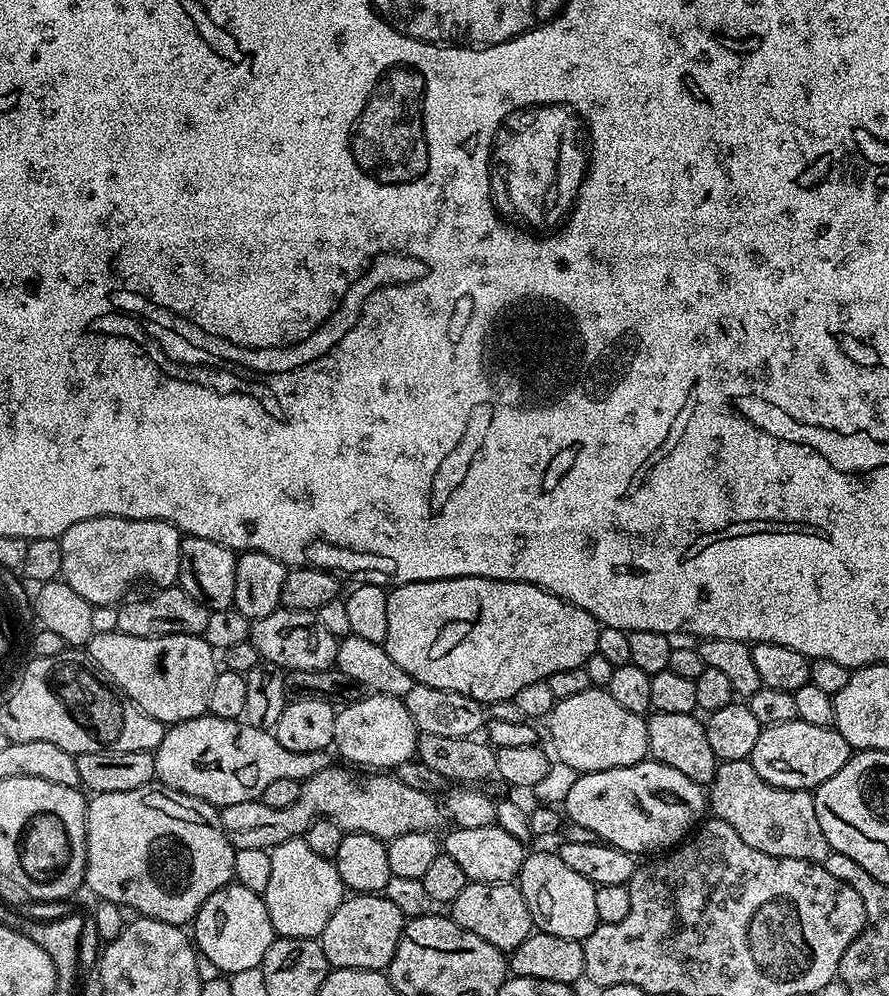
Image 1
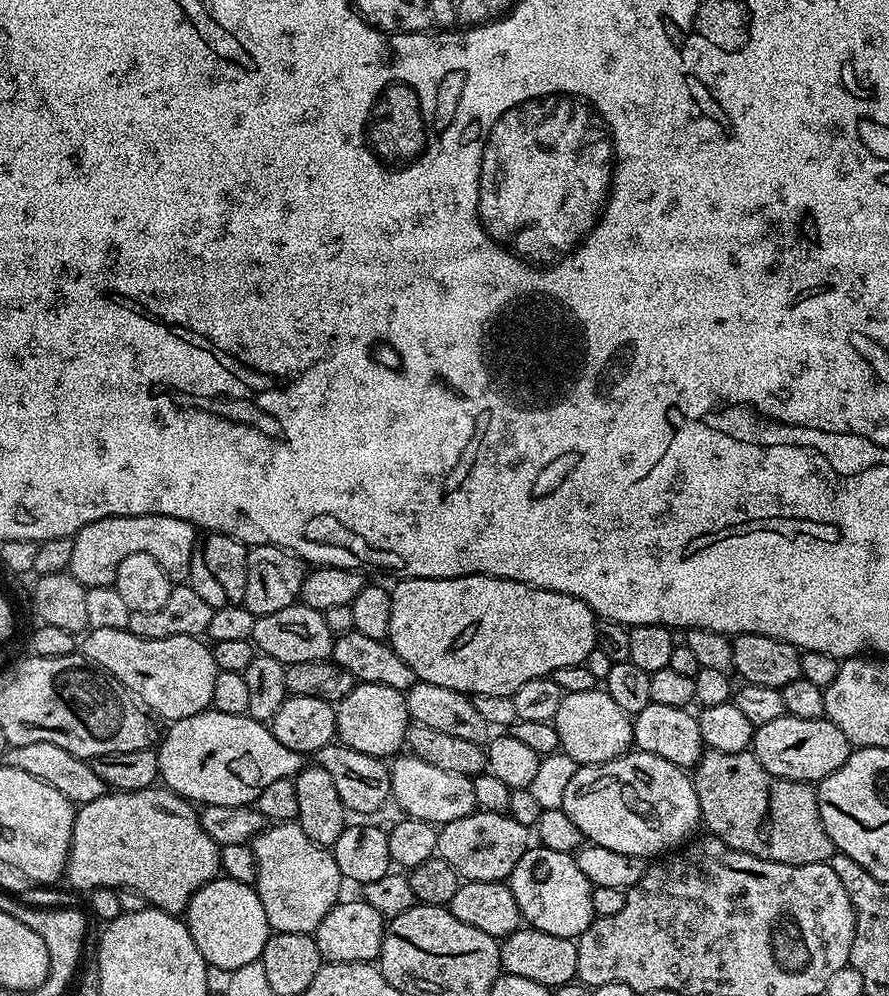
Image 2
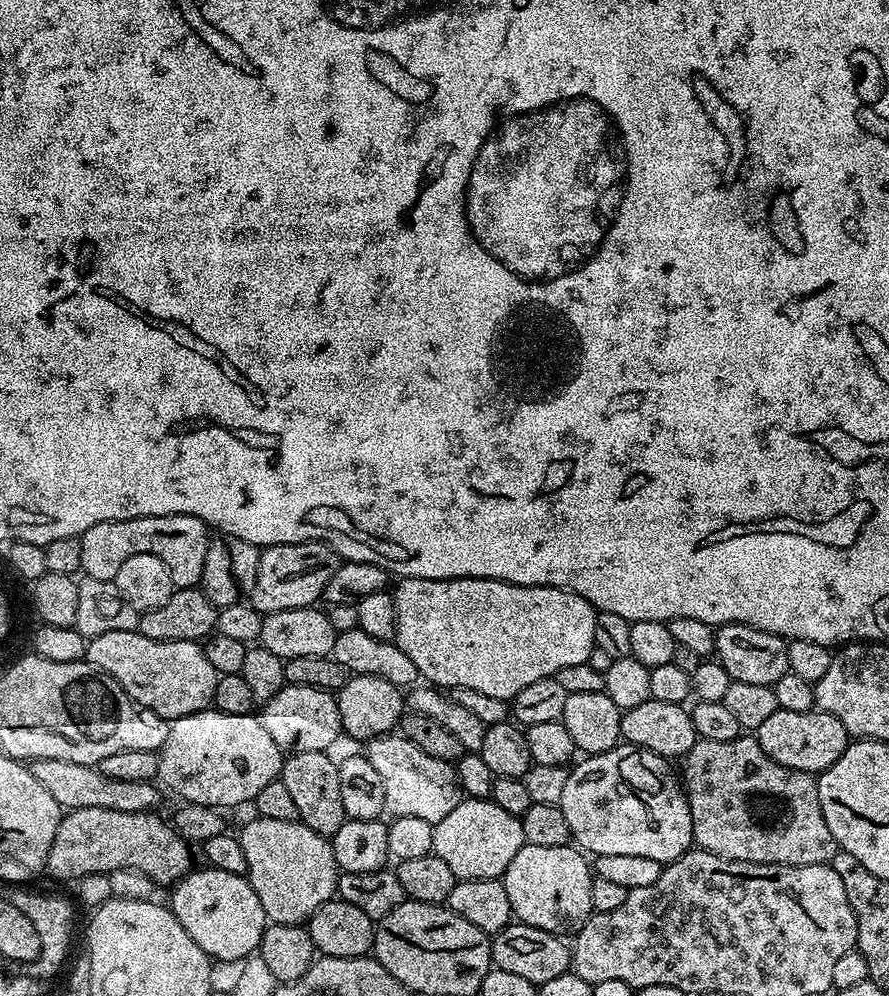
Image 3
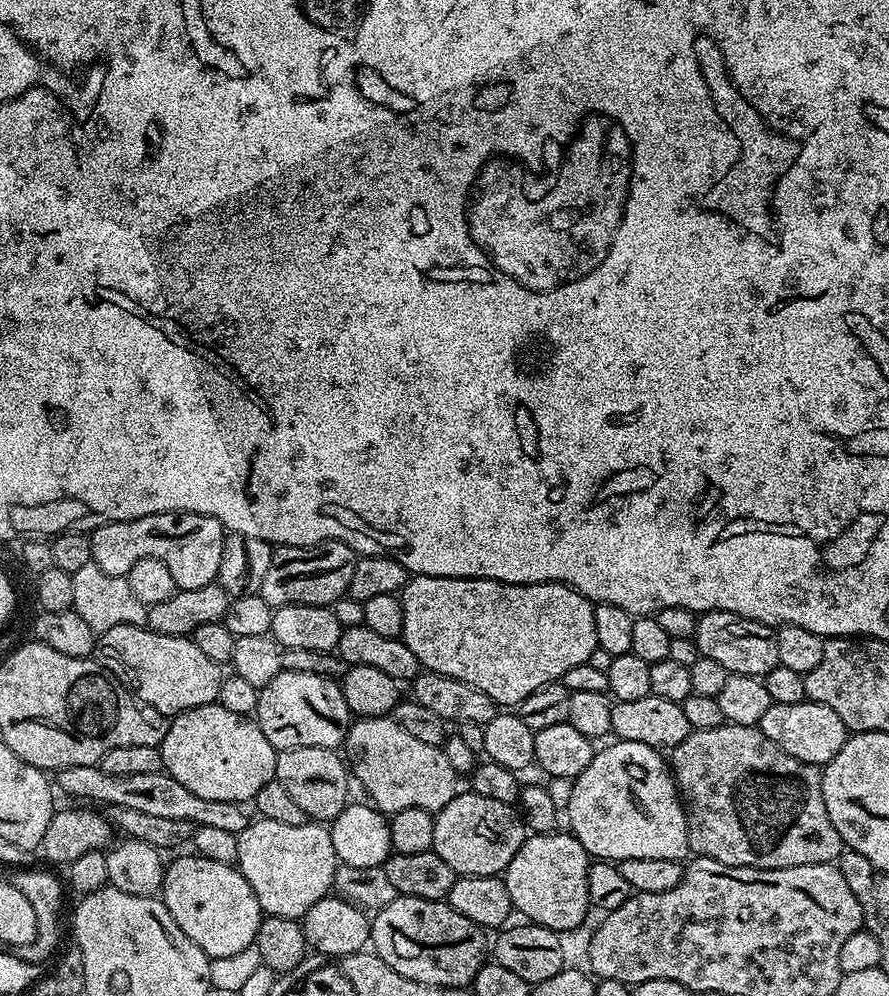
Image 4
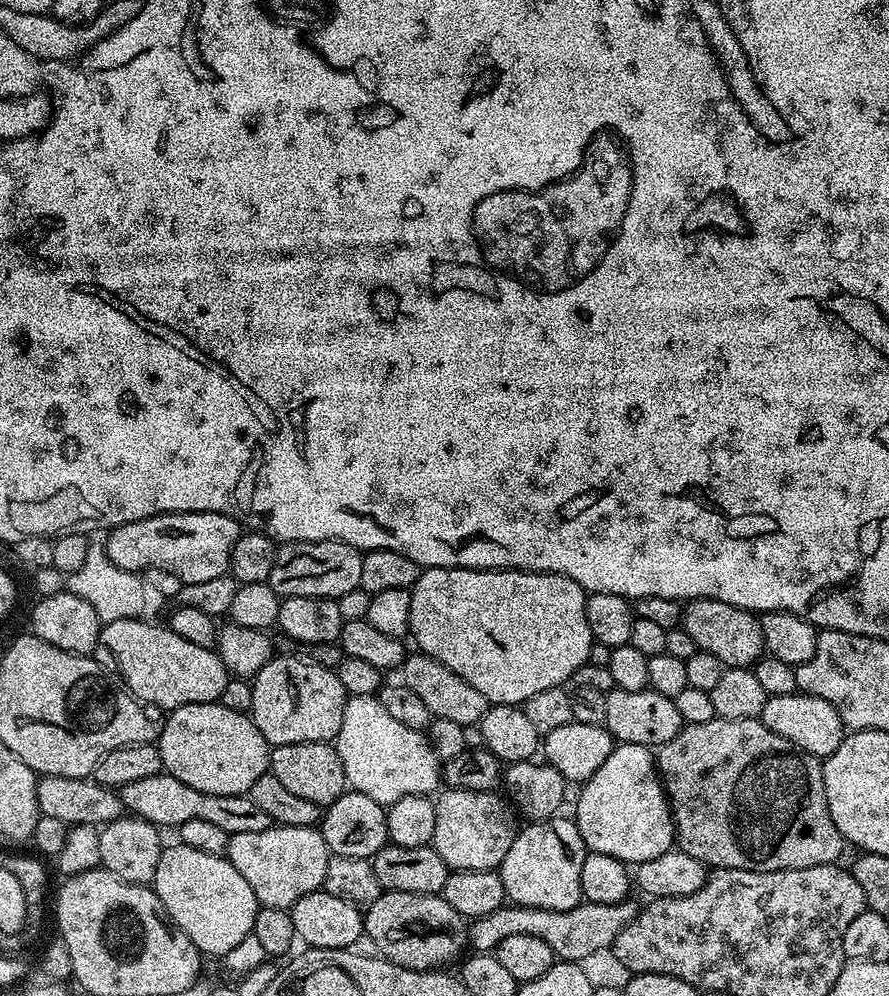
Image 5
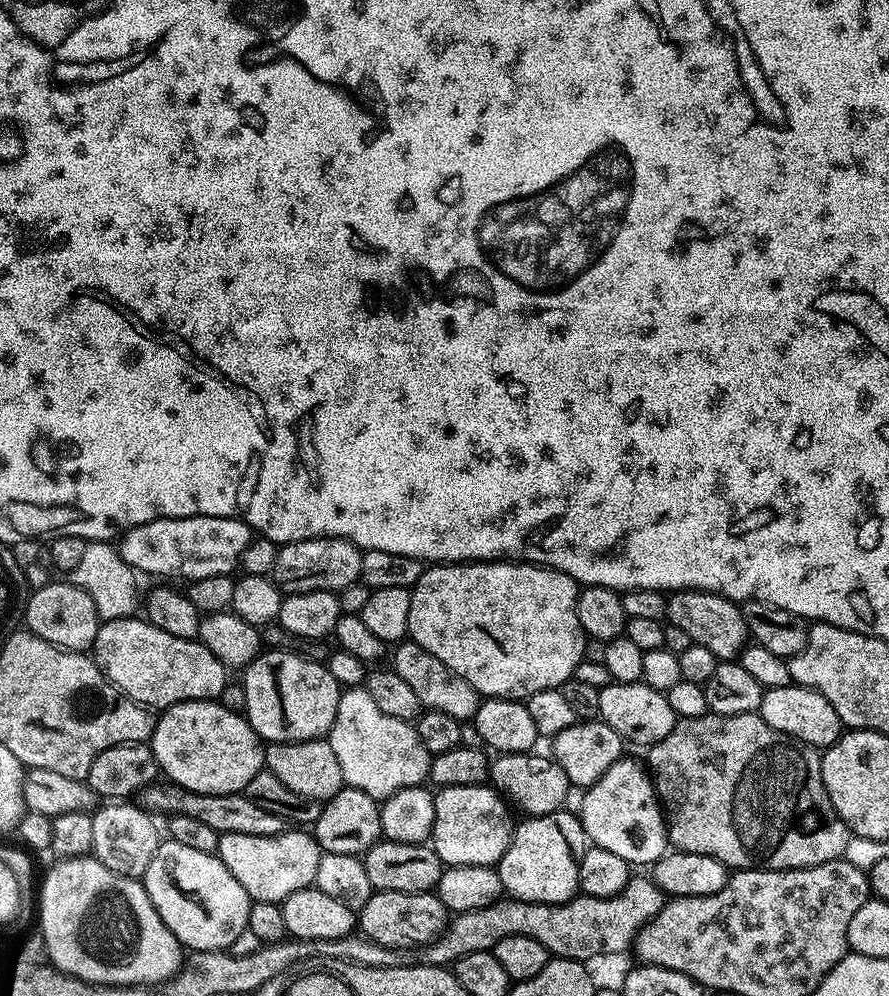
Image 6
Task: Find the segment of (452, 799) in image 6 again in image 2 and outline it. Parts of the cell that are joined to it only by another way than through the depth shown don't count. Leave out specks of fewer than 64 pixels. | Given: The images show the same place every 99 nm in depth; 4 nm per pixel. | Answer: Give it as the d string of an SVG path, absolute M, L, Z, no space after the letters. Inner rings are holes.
M477 810L466 814L466 818L458 818L455 822L443 825L436 834L436 855L440 856L465 881L481 880L482 882L504 882L509 879L518 866L518 858L526 854L530 847L530 829L522 826L522 822L514 822L514 818L502 812L486 812Z

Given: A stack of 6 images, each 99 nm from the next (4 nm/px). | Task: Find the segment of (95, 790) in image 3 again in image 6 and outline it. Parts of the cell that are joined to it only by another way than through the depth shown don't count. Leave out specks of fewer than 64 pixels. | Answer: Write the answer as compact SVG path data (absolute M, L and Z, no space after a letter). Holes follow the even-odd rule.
M153 786L147 789L146 797L153 804L151 807L157 813L177 814L180 816L190 816L198 818L198 822L203 822L210 826L210 830L221 834L258 834L259 836L276 836L279 832L285 831L286 822L278 814L270 814L270 810L262 810L262 806L250 802L243 792L234 794L198 794L185 788L167 786L160 788Z

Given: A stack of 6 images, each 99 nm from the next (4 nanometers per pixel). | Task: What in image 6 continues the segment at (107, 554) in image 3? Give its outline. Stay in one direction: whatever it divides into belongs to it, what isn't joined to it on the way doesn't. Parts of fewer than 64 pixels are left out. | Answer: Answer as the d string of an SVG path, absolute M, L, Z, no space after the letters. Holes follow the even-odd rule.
M171 516L128 529L119 541L118 549L121 557L137 573L149 572L152 576L160 576L156 578L167 578L172 582L191 582L198 578L214 578L235 573L235 568L241 567L244 551L253 539L253 529L234 516Z

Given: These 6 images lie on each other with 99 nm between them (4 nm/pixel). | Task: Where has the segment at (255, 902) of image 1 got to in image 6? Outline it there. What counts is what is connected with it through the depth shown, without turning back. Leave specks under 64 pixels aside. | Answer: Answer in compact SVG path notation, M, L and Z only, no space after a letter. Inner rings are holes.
M165 839L158 846L154 858L150 858L150 866L143 874L142 883L162 922L176 935L180 945L192 952L231 949L234 938L238 938L238 934L245 932L248 927L248 915L253 901L248 899L246 890L242 890L238 878L234 878L234 874L226 870L219 855L193 850L190 846L182 846L182 842Z

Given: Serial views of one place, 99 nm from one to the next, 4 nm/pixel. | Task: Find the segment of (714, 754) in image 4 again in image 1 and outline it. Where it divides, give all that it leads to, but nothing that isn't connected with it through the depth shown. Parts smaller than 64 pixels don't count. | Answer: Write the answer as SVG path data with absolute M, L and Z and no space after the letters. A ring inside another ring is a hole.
M751 759L717 763L712 783L706 788L706 800L715 819L726 822L746 846L762 850L762 854L809 860L812 864L823 864L828 857L828 839L822 834L822 826L818 826L813 793L802 788L779 788L766 782L754 770Z

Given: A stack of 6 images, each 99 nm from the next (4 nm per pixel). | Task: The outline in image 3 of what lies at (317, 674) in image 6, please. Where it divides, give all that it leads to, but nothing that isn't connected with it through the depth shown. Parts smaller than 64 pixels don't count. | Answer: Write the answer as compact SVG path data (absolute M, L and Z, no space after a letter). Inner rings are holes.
M285 683L284 688L266 701L263 708L264 713L259 713L258 719L262 726L266 726L270 738L274 738L274 742L285 753L328 752L331 744L342 736L340 715L333 693Z

